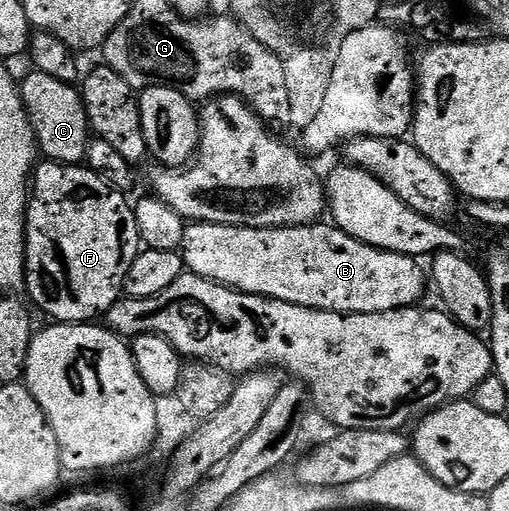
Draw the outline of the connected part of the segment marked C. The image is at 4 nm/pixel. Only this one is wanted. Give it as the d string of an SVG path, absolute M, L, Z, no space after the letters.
M30 71L25 78L20 78L21 101L25 105L25 113L33 128L33 134L37 136L37 148L40 156L46 161L57 161L61 165L80 165L85 161L91 140L89 116L85 110L85 100L80 92L72 84L61 82L51 75L38 71Z

